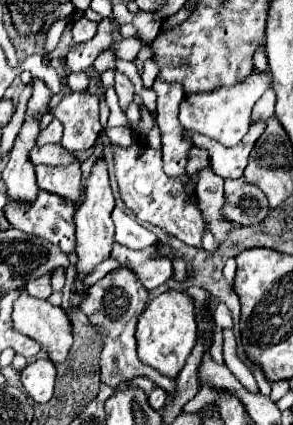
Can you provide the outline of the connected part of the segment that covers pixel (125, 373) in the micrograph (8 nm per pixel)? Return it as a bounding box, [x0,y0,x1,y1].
[81,268,177,400]

